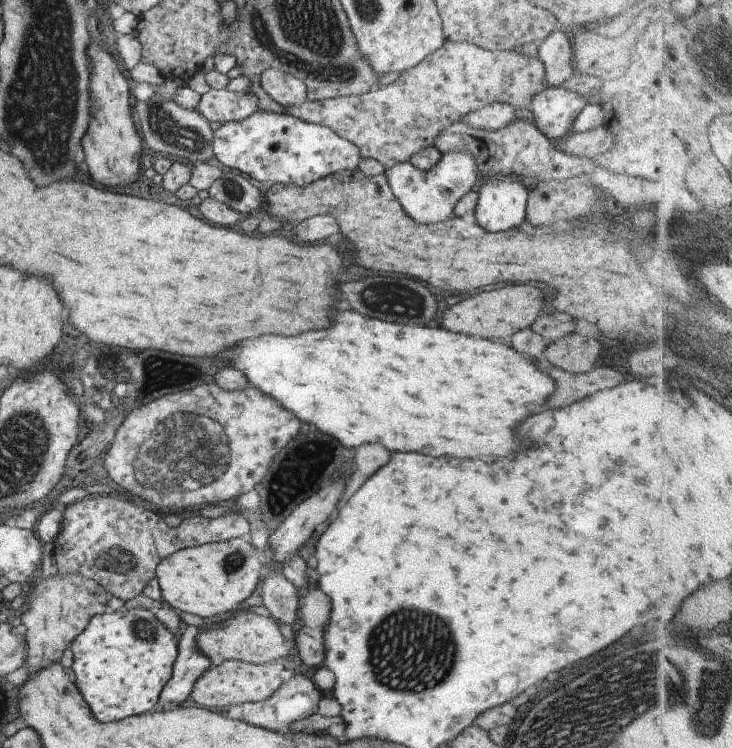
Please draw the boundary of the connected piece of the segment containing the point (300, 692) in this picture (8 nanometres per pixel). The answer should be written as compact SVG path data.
M286 673L284 681L277 687L269 698L258 703L239 705L242 711L243 720L250 725L263 727L270 731L284 732L295 720L307 718L315 714L317 702L327 694L315 687L313 681L301 673Z

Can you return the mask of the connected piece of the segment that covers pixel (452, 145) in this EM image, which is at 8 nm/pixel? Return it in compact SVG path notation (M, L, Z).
M525 119L509 121L494 131L478 129L465 123L453 123L437 135L434 147L441 155L461 152L472 157L479 181L510 174L531 176L541 181L565 180L594 168L591 157L578 157L556 149L553 142L549 142Z

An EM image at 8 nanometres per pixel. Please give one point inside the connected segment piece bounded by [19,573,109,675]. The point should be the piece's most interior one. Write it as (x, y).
(59, 611)

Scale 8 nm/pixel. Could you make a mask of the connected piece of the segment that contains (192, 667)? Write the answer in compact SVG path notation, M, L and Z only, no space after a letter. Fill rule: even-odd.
M192 625L178 633L172 673L159 693L157 704L171 702L179 706L185 702L201 673L213 665L208 656L198 651L196 638L199 634L200 628Z

